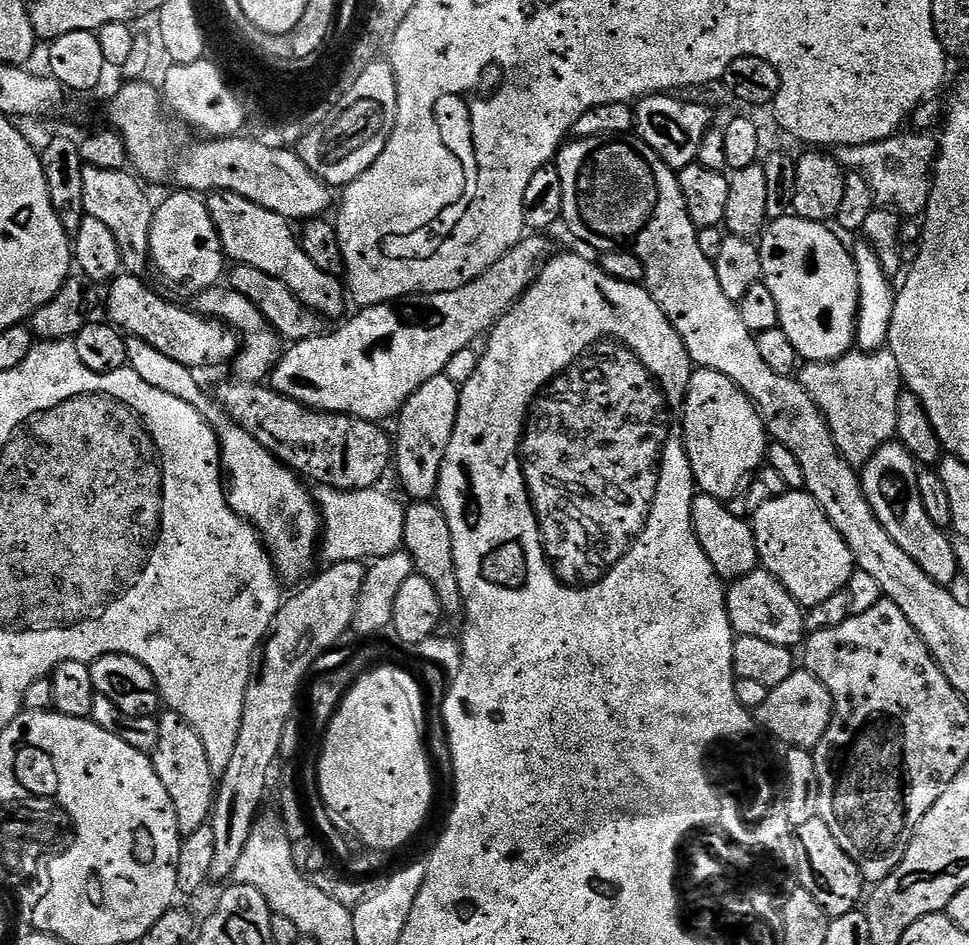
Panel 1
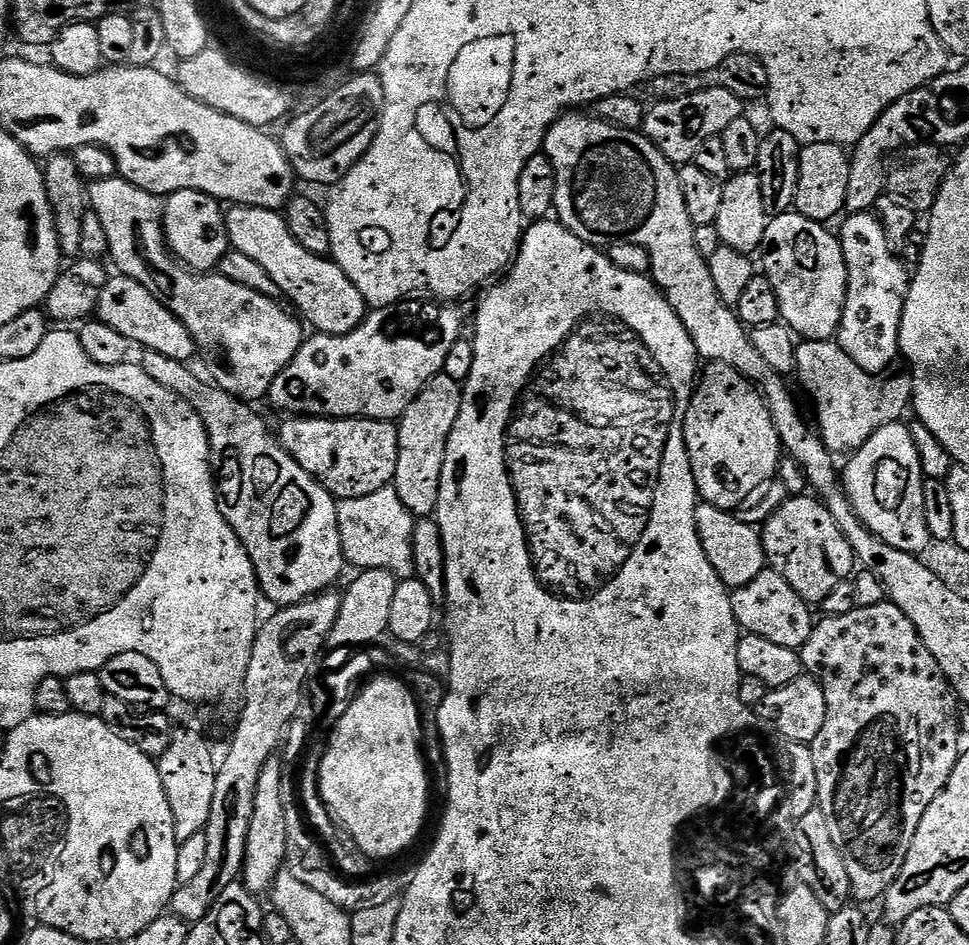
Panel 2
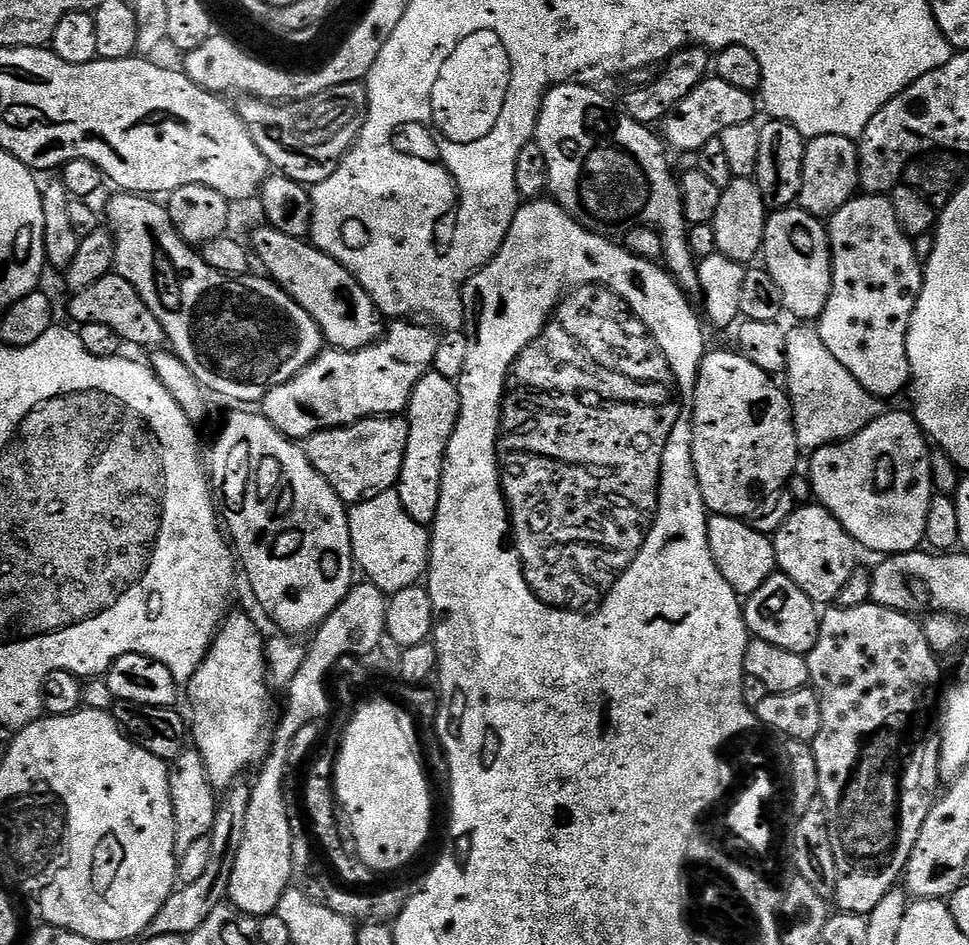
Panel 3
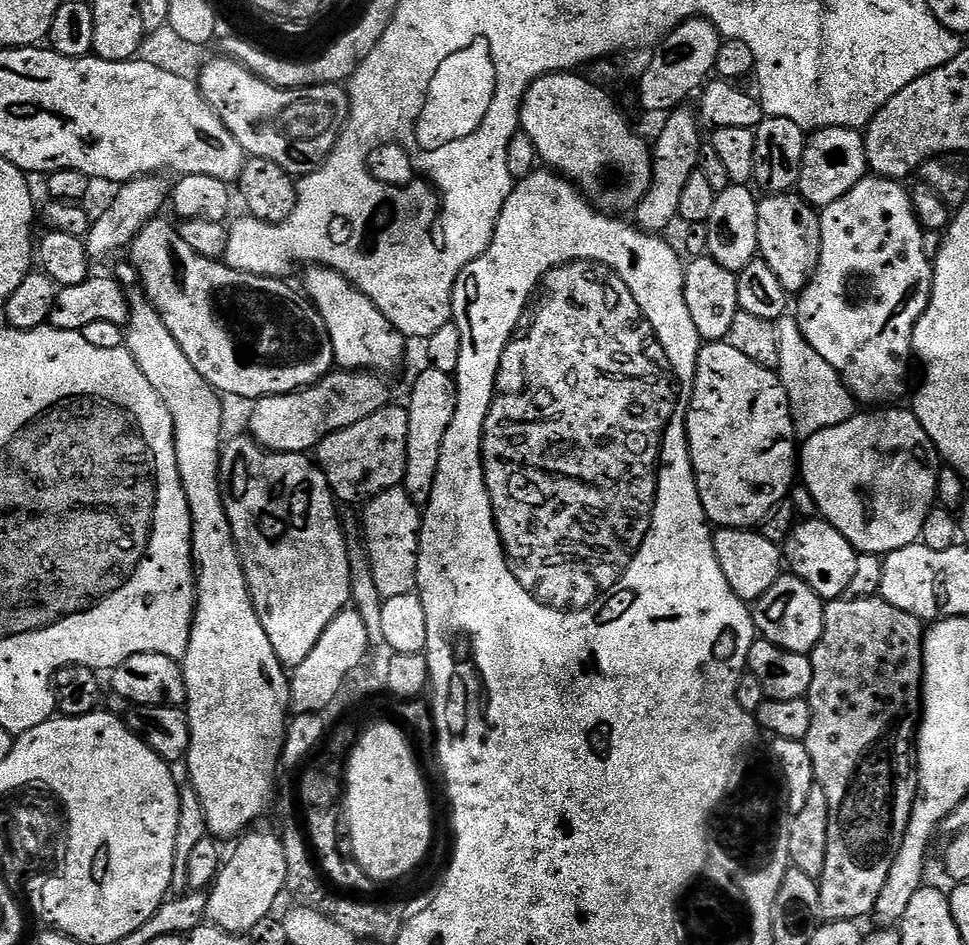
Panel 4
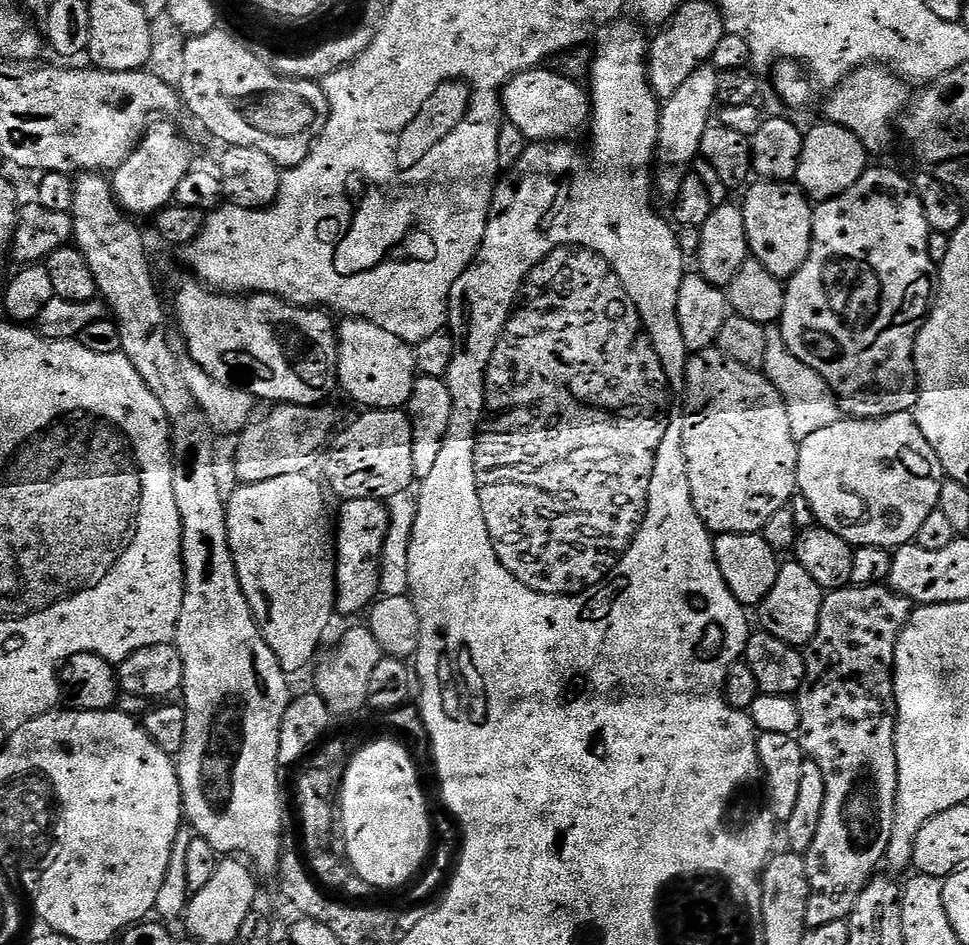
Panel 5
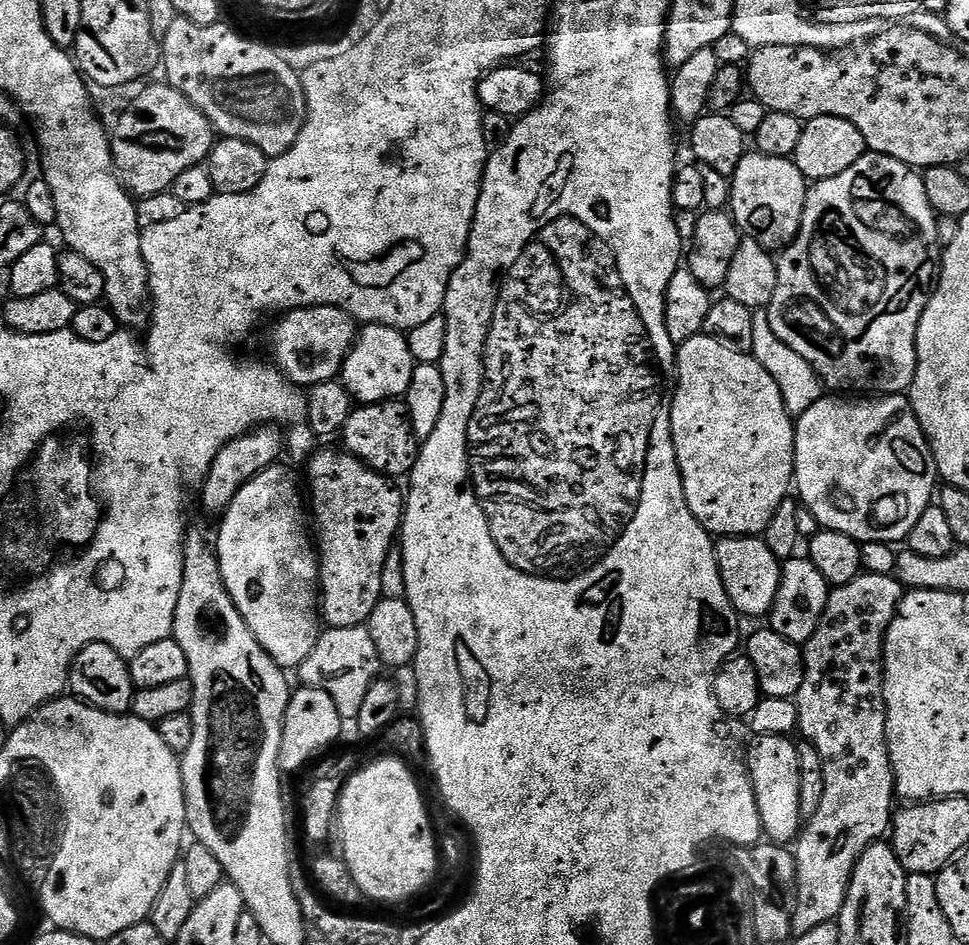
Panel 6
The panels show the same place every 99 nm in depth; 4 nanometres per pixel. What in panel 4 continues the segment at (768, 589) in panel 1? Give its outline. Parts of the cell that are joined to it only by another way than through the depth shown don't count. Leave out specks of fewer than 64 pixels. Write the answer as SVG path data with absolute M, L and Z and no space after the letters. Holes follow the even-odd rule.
M781 574L774 586L770 586L770 590L766 590L766 594L759 596L751 605L752 621L763 639L807 656L814 650L814 646L818 646L822 638L825 603L826 601L810 585L802 582L802 578Z

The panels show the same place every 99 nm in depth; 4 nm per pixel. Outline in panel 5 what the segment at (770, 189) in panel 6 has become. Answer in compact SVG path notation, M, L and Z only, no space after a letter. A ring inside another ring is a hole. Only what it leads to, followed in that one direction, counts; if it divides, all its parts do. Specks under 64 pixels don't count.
M760 178L755 182L747 185L748 193L742 199L748 251L770 274L791 278L810 250L813 205L795 182L781 182L776 178Z

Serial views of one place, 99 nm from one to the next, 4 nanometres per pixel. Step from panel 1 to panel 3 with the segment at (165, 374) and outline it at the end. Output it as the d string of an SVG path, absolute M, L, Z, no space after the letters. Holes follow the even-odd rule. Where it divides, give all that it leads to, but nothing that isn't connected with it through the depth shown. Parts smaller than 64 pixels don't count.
M236 410L232 417L224 424L224 429L220 432L220 437L216 440L216 445L210 452L210 487L214 497L215 507L222 517L223 527L234 545L235 555L238 557L239 567L248 575L248 584L252 587L252 592L256 595L256 600L260 603L260 608L277 624L277 629L284 632L299 632L298 630L315 630L320 627L322 621L328 617L335 608L340 605L342 598L351 590L354 583L354 561L352 558L352 547L350 546L350 526L348 525L348 508L343 500L338 498L338 494L314 470L312 463L308 461L307 451L297 441L289 440L273 426L267 418L256 410Z

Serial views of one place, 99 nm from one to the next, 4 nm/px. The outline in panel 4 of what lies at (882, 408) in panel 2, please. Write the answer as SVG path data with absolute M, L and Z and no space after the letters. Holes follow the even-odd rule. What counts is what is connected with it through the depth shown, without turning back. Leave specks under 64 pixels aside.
M785 314L776 319L776 329L778 330L778 375L782 386L788 395L788 401L792 407L792 421L796 427L797 437L807 438L814 434L826 430L830 426L838 426L846 422L854 415L858 408L858 401L853 396L852 391L844 385L844 379L822 358L812 346L806 342L806 338L800 333L800 327L796 322L795 315Z

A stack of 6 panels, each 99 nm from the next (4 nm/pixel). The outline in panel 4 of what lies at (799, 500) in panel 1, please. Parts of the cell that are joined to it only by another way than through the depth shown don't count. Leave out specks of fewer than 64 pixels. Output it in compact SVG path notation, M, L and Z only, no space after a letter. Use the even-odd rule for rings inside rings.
M823 518L804 520L793 524L788 539L783 541L782 556L790 567L791 575L802 578L816 591L823 600L841 599L848 592L851 580L854 579L857 550L830 522Z

